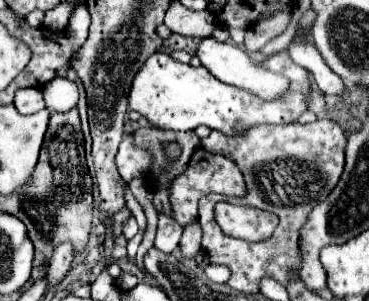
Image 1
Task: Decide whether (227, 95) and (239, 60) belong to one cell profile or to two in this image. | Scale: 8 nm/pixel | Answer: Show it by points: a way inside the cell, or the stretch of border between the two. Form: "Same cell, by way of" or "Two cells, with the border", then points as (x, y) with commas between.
Two cells, with the border (202, 65), (217, 80), (241, 88), (242, 91), (250, 92), (250, 95), (258, 96), (258, 99), (275, 101), (283, 99), (285, 96)

